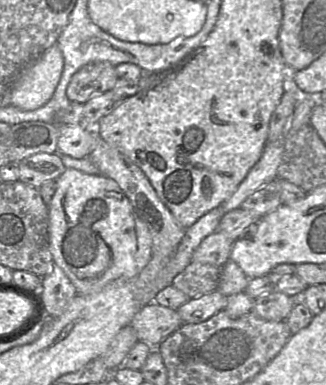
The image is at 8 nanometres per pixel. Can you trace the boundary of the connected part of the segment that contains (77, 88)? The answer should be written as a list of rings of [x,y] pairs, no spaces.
[[[90,62],[73,74],[66,95],[71,102],[86,102],[96,95],[112,90],[118,78],[115,66],[109,62]]]

